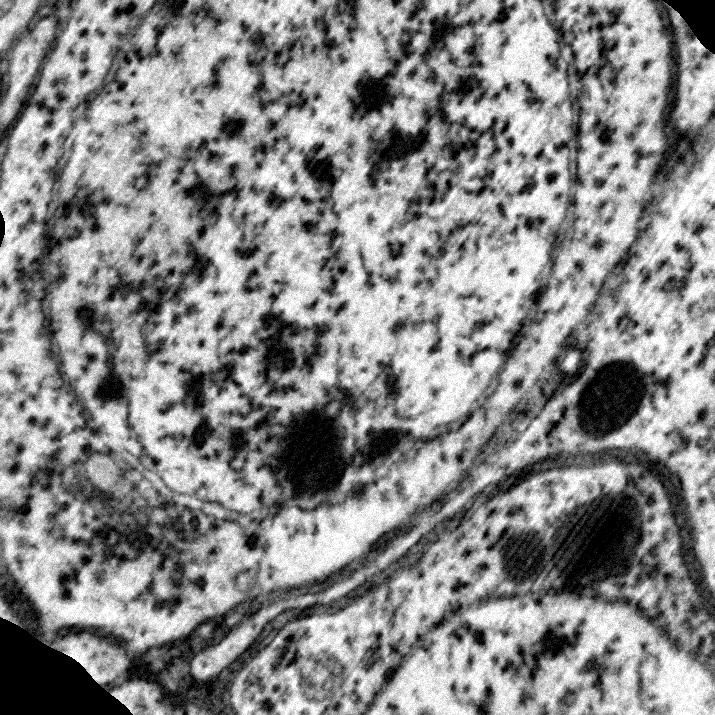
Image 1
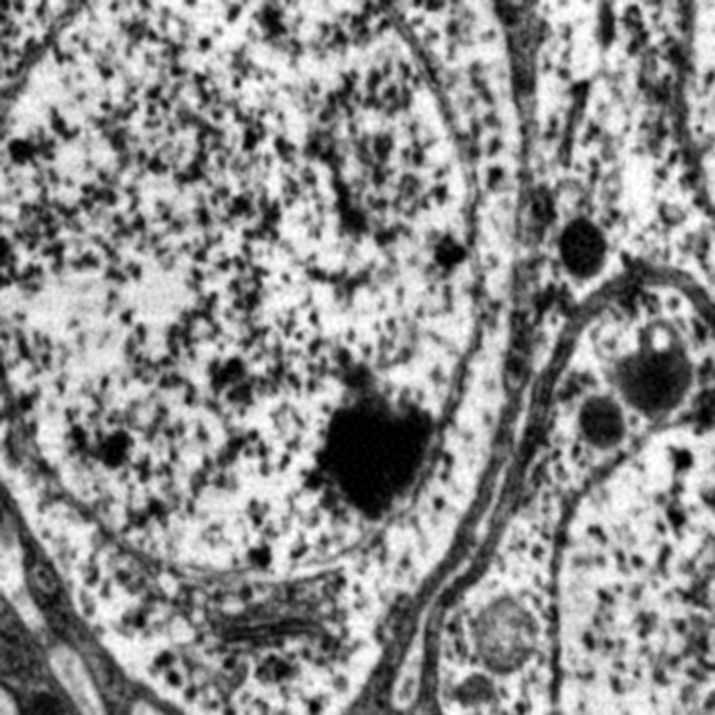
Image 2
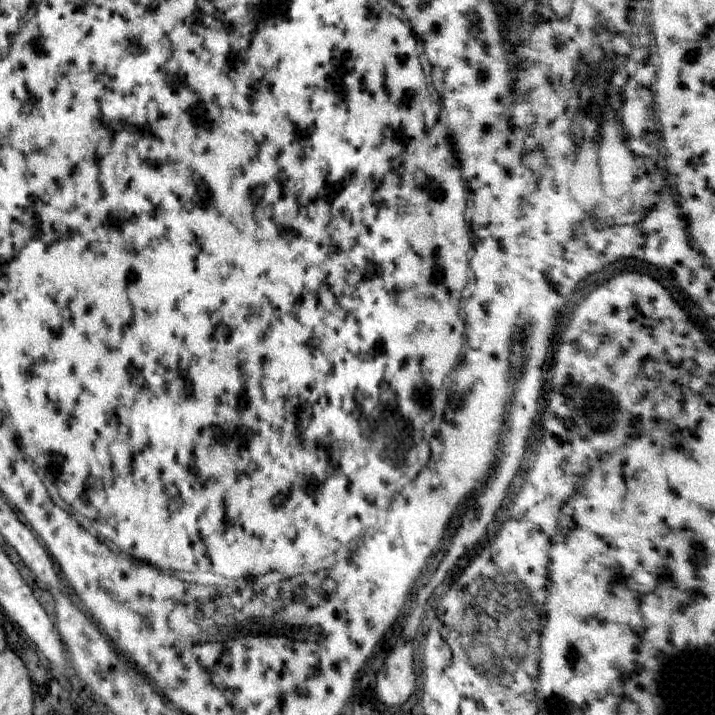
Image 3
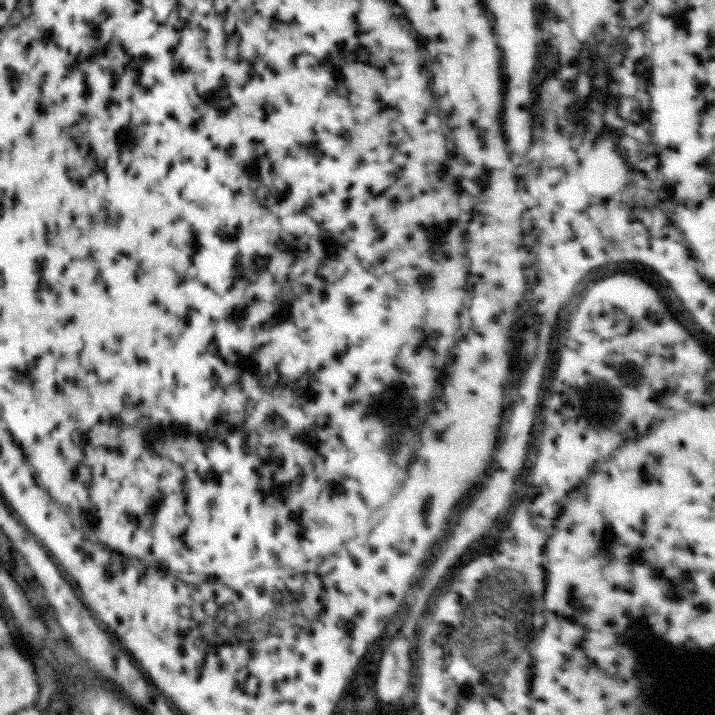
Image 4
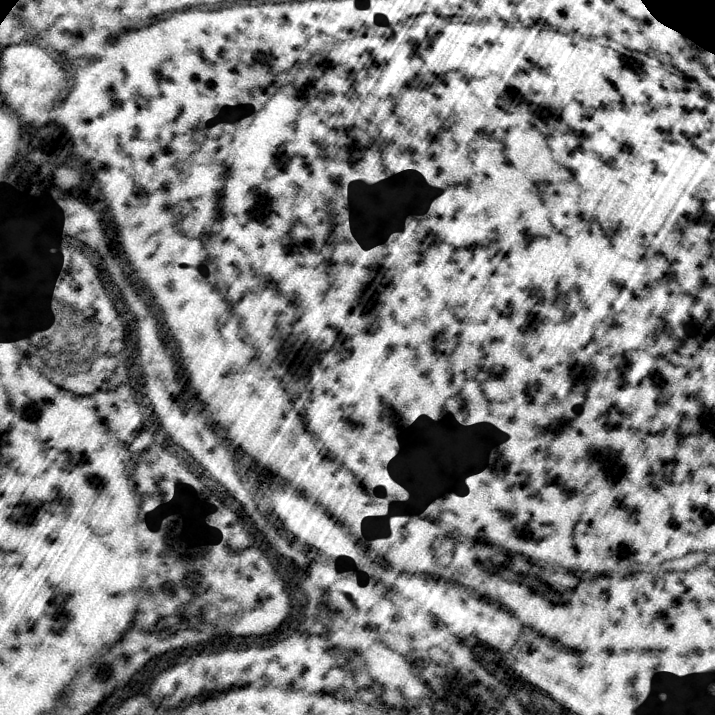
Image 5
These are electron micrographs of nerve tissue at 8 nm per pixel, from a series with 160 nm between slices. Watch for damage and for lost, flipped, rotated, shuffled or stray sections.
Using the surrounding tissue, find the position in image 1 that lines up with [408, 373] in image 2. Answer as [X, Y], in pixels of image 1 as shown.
[391, 399]

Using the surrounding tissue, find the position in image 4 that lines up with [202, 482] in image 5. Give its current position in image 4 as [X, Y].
[546, 422]

